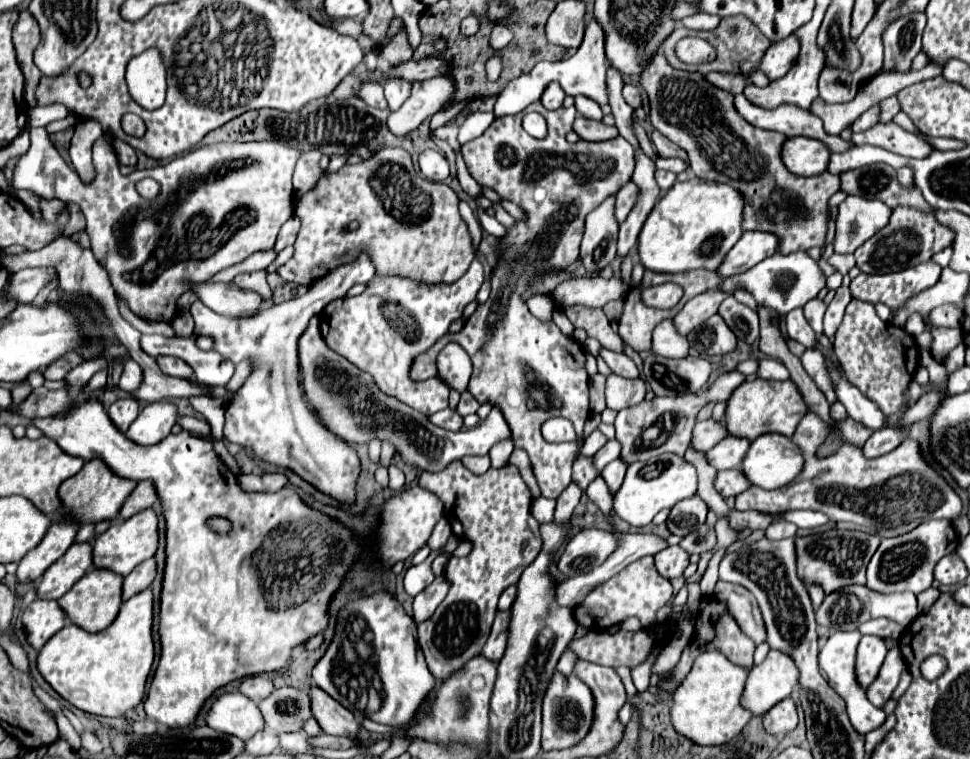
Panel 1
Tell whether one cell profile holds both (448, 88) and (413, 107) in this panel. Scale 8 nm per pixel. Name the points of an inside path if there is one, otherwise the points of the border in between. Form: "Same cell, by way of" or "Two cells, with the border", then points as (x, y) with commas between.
Same cell, by way of (415, 104)

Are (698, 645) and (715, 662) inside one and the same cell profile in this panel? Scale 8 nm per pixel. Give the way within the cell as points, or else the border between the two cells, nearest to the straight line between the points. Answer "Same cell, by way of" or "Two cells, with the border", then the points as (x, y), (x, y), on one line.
Two cells, with the border (681, 684), (693, 668), (693, 663), (703, 653), (714, 650), (720, 651), (731, 663), (735, 663), (735, 665), (744, 667), (749, 671)

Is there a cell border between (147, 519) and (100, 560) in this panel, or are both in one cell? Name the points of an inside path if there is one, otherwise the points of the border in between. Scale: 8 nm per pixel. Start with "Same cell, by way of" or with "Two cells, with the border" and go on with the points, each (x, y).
Same cell, by way of (97, 558)

